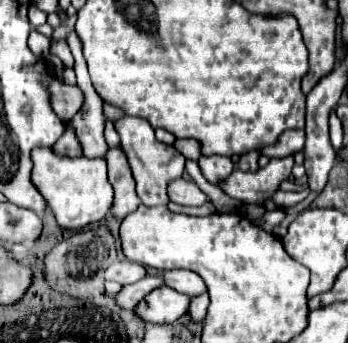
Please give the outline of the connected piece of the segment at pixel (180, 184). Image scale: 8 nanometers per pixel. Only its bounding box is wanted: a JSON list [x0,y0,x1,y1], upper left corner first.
[167,177,207,205]

